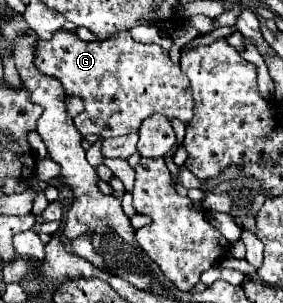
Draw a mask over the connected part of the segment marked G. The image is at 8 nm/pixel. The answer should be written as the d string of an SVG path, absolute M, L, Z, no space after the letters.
M56 31L50 41L38 41L36 51L36 67L44 75L58 77L64 85L64 91L68 95L82 97L84 111L73 119L76 129L82 135L100 135L100 137L118 137L126 133L136 133L142 125L142 121L154 113L164 115L168 121L178 119L184 125L190 123L190 117L194 113L194 97L190 93L190 81L180 71L180 65L174 65L168 57L168 51L164 51L158 45L144 45L130 37L130 33L118 33L110 39L102 41L82 41L70 31Z

